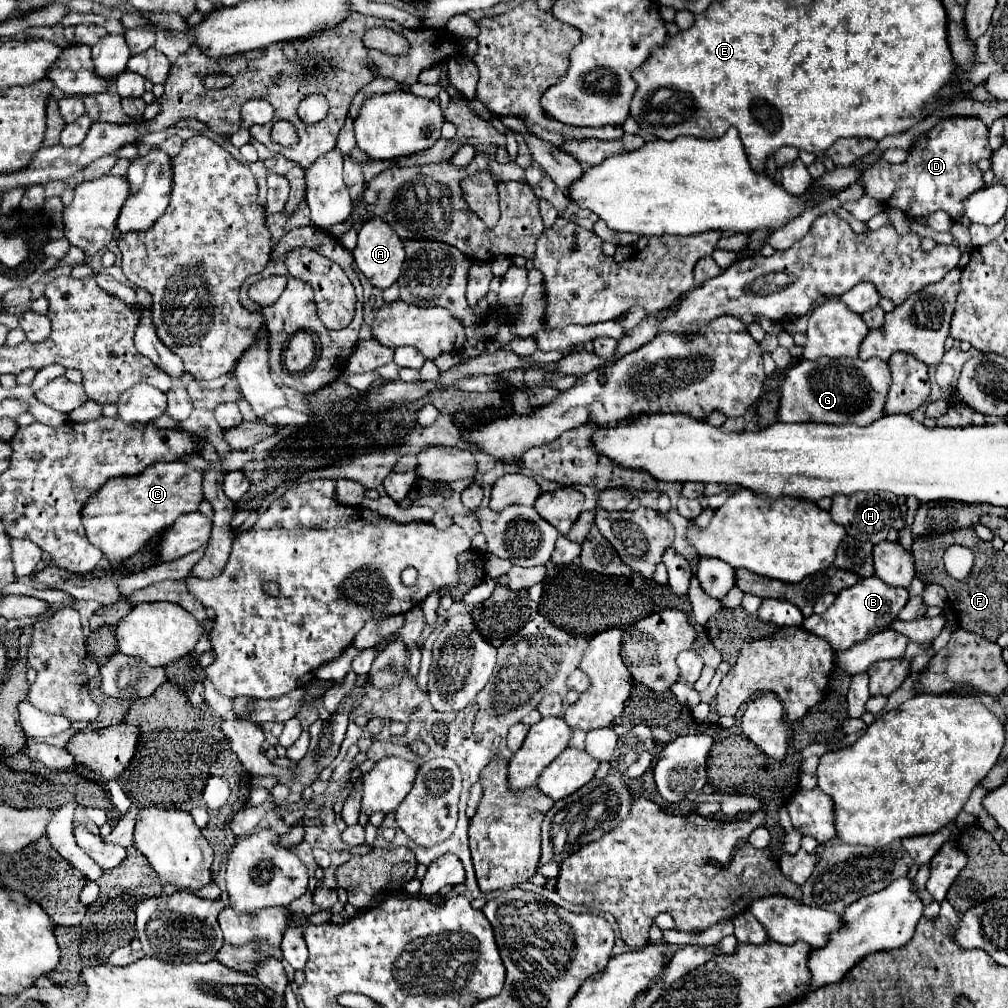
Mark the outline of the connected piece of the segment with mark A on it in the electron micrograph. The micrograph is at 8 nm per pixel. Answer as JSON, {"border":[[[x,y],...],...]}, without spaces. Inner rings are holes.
{"border":[[[366,221],[358,231],[358,245],[352,253],[358,269],[378,289],[388,289],[400,277],[404,243],[386,221]]]}

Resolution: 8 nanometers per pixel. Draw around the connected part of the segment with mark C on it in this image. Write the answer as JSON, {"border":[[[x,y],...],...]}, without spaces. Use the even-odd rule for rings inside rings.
{"border":[[[160,461],[142,475],[108,481],[86,503],[82,521],[92,545],[98,545],[110,561],[124,561],[180,515],[198,511],[202,499],[202,471],[192,469],[184,461]]]}

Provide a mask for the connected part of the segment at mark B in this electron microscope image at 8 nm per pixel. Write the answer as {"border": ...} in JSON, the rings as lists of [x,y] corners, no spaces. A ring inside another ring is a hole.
{"border":[[[872,575],[872,577],[860,579],[856,585],[838,593],[836,601],[826,609],[826,613],[818,617],[812,615],[810,619],[804,621],[804,627],[810,633],[826,639],[835,651],[844,651],[864,641],[870,635],[870,629],[874,629],[878,623],[892,623],[902,611],[902,607],[906,605],[908,597],[910,597],[908,589],[890,587],[880,577]]]}

